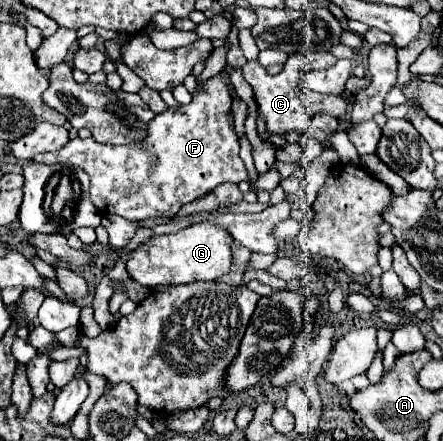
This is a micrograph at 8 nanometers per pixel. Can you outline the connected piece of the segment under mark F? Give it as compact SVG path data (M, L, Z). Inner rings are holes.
M215 75L213 79L205 81L193 93L193 101L189 105L179 105L177 109L169 107L167 111L159 113L149 123L147 141L141 145L103 145L97 143L93 137L89 139L71 139L61 151L55 153L39 153L33 157L35 163L61 163L67 161L71 165L81 167L91 177L91 201L103 213L115 213L125 219L155 219L155 217L173 217L181 205L195 201L197 197L213 191L219 183L231 181L247 181L247 169L239 157L239 135L233 125L233 111L231 111L231 95L227 87L227 75Z

